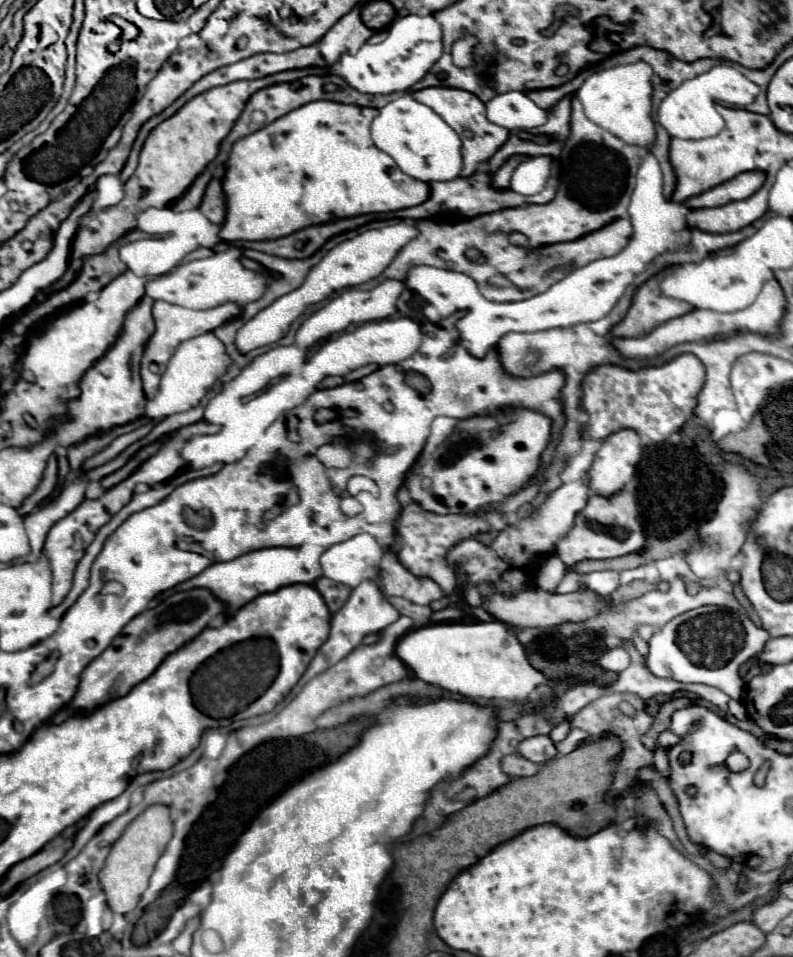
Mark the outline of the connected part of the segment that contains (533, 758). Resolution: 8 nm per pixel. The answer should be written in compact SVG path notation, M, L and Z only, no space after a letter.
M537 735L537 737L529 737L529 739L521 741L517 753L521 757L525 757L527 761L541 765L541 763L553 759L557 755L557 749L547 735Z

